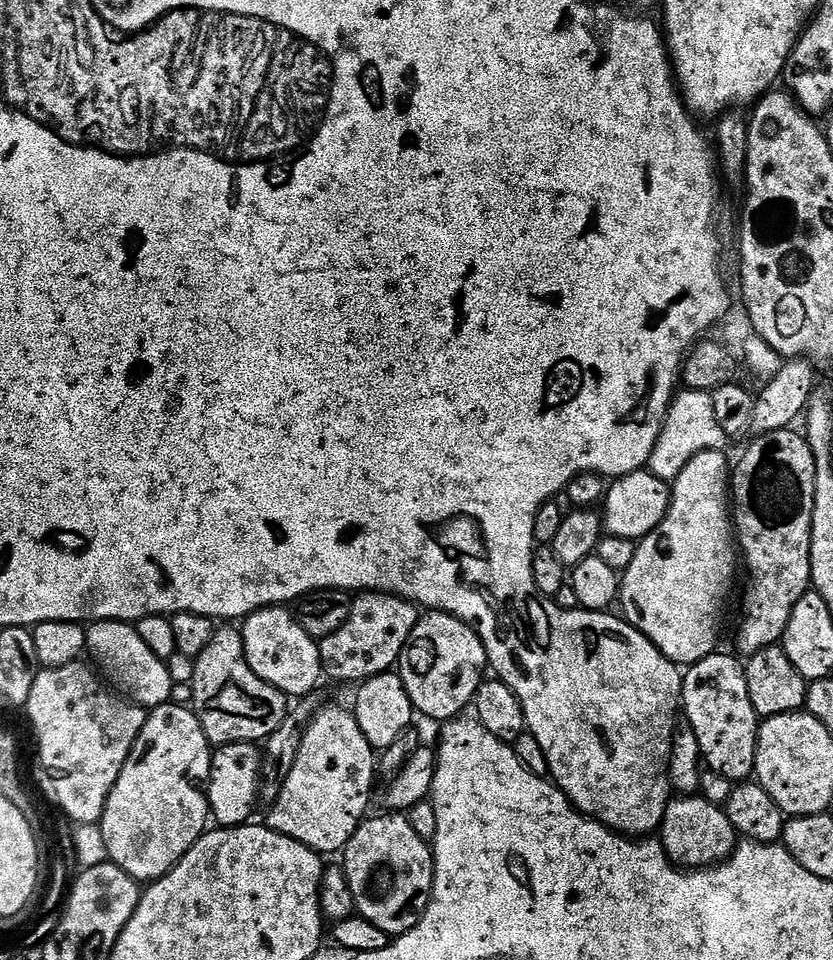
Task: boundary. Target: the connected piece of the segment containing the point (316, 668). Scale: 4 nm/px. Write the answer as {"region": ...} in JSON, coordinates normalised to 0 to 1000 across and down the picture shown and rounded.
{"region":[[[345,632],[312,633],[292,647],[291,657],[295,690],[300,690],[300,698],[305,698],[310,706],[347,727],[365,727],[369,721],[378,719],[379,711],[387,708],[384,672],[358,652]]]}

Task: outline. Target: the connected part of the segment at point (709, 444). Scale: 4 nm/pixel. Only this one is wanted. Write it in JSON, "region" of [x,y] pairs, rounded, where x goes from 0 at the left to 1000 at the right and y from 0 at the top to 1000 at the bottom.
{"region":[[[816,406],[808,411],[807,420],[797,433],[797,443],[788,457],[785,469],[780,473],[776,488],[801,502],[812,499],[812,496],[824,485],[824,481],[838,471],[848,469],[866,470],[875,461],[876,455],[869,451],[867,444],[862,444],[862,435],[857,435],[854,407]]]}

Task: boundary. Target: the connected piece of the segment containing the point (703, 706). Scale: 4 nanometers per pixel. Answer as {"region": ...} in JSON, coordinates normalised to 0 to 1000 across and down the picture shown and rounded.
{"region":[[[856,678],[820,701],[819,746],[838,769],[844,795],[878,815],[893,815],[908,798],[908,764],[915,750],[900,731],[894,693],[879,683]]]}

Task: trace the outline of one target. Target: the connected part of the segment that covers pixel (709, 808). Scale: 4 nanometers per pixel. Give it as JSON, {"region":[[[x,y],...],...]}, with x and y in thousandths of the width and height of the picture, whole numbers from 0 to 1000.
{"region":[[[816,827],[796,839],[797,858],[791,859],[790,874],[808,900],[821,906],[834,906],[874,895],[886,878],[886,869],[863,836],[854,838],[840,827]]]}

